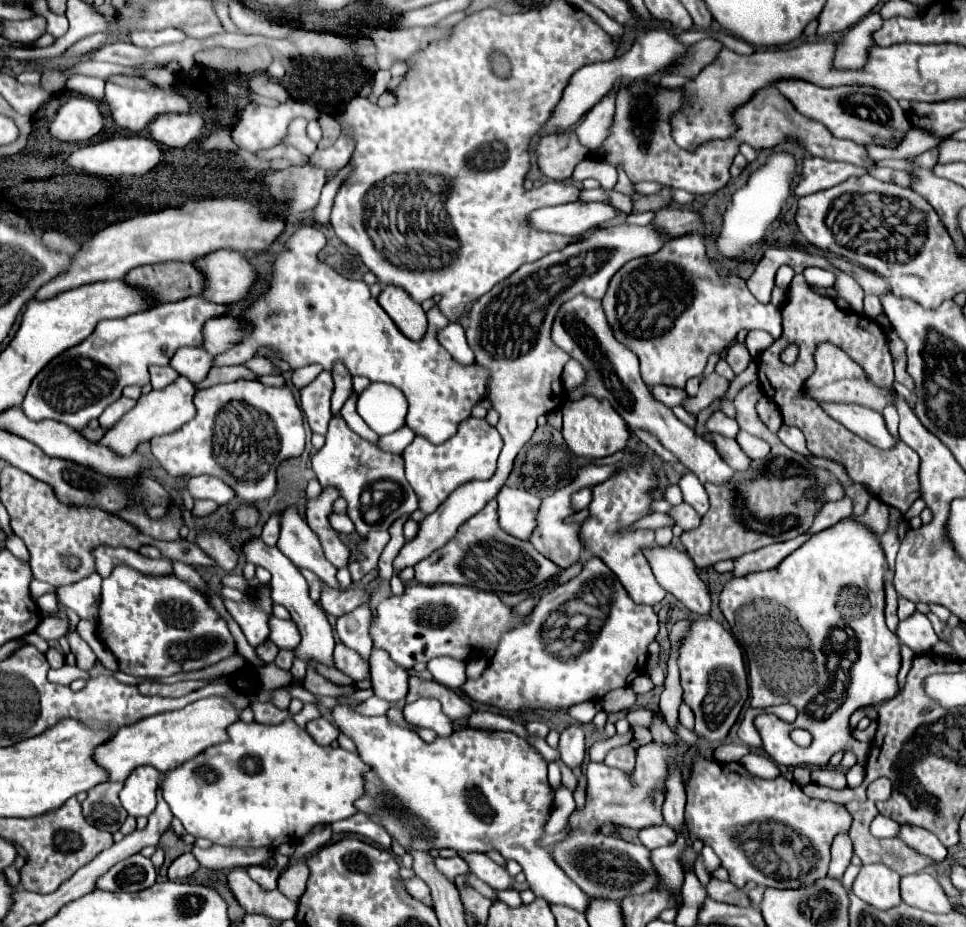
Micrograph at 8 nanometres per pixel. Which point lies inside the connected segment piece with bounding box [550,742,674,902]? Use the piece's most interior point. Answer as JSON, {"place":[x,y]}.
{"place":[607,868]}

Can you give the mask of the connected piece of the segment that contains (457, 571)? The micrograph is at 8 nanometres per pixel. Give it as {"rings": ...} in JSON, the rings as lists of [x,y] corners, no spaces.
{"rings":[[[490,500],[482,508],[482,528],[480,520],[476,516],[468,518],[456,532],[444,548],[438,548],[414,566],[414,580],[418,584],[462,584],[462,586],[474,586],[480,590],[492,590],[492,592],[524,592],[534,590],[542,582],[550,580],[560,572],[556,564],[552,564],[548,558],[544,558],[530,542],[514,540],[514,536],[506,534],[498,524],[498,504],[496,500]]]}

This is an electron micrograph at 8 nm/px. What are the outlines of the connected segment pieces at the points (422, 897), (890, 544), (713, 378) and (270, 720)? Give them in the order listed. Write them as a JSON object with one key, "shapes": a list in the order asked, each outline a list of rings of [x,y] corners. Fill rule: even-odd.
{"shapes":[[[[412,876],[408,880],[404,880],[404,886],[408,888],[408,894],[424,904],[432,904],[432,898],[430,898],[430,888],[428,884],[424,884],[424,880],[420,880],[418,876]]],[[[894,510],[892,514],[892,528],[888,528],[888,532],[884,532],[884,536],[880,536],[880,544],[882,544],[882,550],[888,558],[888,566],[890,566],[890,572],[892,572],[892,566],[894,566],[894,558],[898,554],[898,548],[900,548],[900,538],[896,536],[896,516],[900,516],[900,520],[904,520],[904,514]]],[[[716,372],[708,374],[708,376],[702,376],[702,382],[700,382],[700,390],[698,394],[693,397],[688,397],[688,400],[682,404],[686,410],[698,414],[702,408],[710,406],[714,402],[714,398],[722,396],[728,388],[728,382],[722,378],[722,376],[716,376]]],[[[254,702],[250,704],[250,708],[258,724],[280,724],[286,718],[286,710],[278,710],[270,702]]]]}

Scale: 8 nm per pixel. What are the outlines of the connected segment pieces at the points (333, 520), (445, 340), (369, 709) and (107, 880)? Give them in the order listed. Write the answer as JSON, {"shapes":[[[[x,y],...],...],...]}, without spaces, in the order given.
{"shapes":[[[[332,514],[330,516],[330,524],[332,524],[332,528],[334,530],[338,530],[338,532],[342,532],[342,534],[352,534],[354,532],[354,524],[352,524],[352,520],[346,516],[346,514]]],[[[456,322],[448,324],[444,330],[438,332],[438,340],[452,354],[454,360],[460,360],[460,364],[468,366],[474,362],[474,354],[466,342],[464,328],[460,324],[456,324]]],[[[372,696],[372,698],[368,698],[366,702],[362,702],[362,704],[358,706],[358,710],[360,710],[362,714],[366,714],[366,716],[382,716],[382,714],[386,714],[388,704],[384,704],[378,696]]],[[[134,854],[124,860],[124,864],[114,864],[104,876],[96,880],[98,890],[108,892],[140,892],[156,884],[158,874],[150,862],[142,854]]]]}

